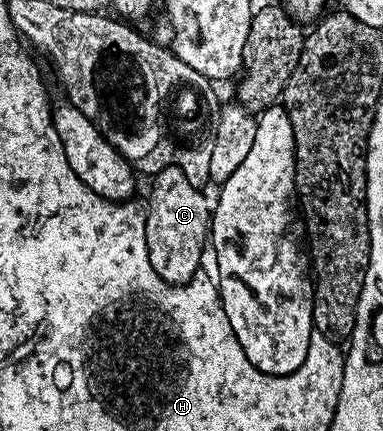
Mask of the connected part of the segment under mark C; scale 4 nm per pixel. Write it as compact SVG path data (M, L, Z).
M184 182L157 184L149 192L145 237L151 266L163 282L185 286L198 275L201 251L206 251L211 236L211 200L202 189Z

